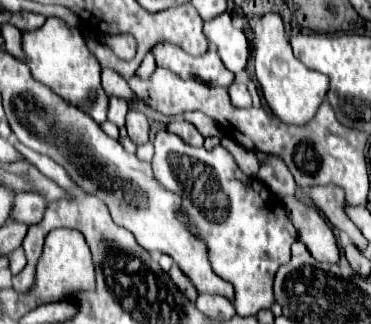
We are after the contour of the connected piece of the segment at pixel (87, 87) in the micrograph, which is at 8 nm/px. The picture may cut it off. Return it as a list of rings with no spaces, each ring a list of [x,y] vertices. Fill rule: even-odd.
[[[64,22],[64,32],[50,32],[50,30],[36,30],[36,32],[22,32],[22,44],[28,58],[28,66],[32,76],[52,88],[56,94],[64,96],[84,112],[88,112],[98,124],[106,120],[108,112],[108,96],[100,84],[100,64],[94,54],[86,48],[86,40],[78,28],[72,28]],[[96,94],[96,100],[90,102],[88,96]]]

